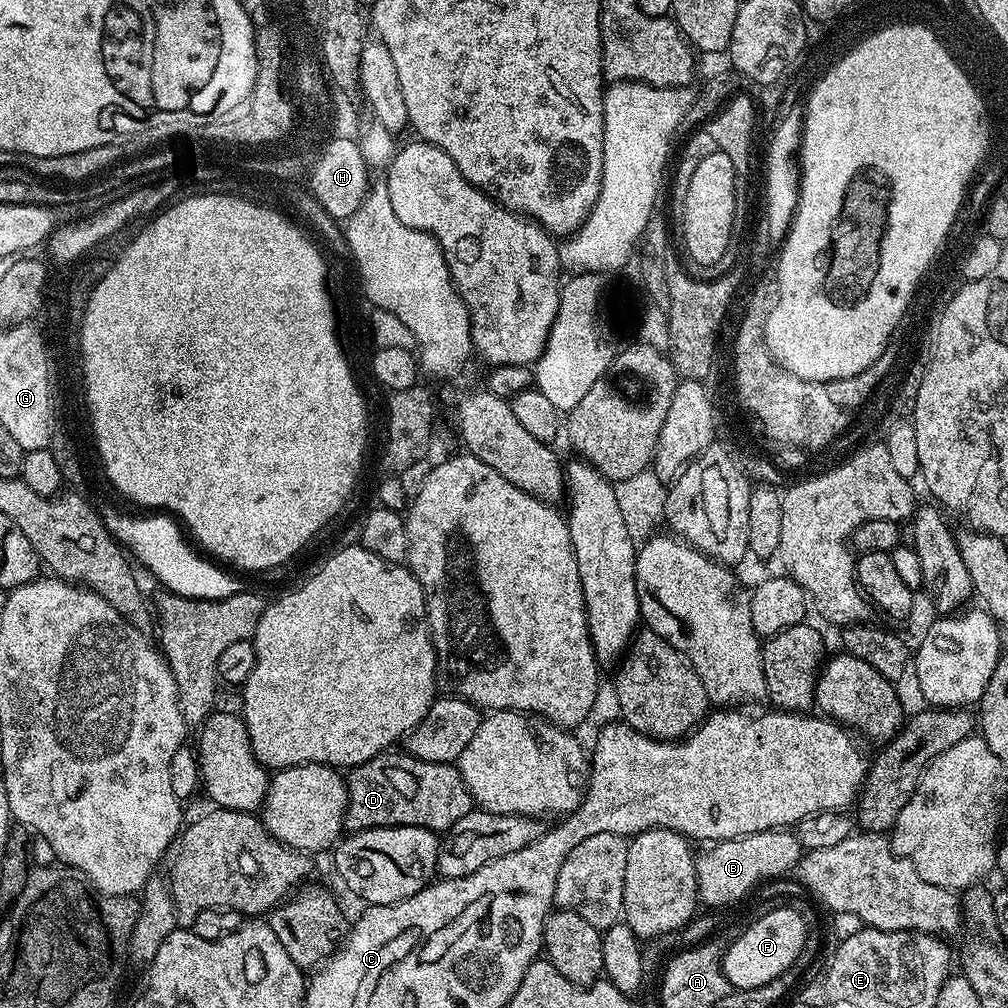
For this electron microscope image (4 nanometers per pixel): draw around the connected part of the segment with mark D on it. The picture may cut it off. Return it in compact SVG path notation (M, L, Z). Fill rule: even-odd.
M400 750L381 752L380 755L362 762L347 773L348 809L344 819L345 829L361 832L364 828L393 828L394 826L418 826L443 834L474 810L474 801L456 764L422 762Z

